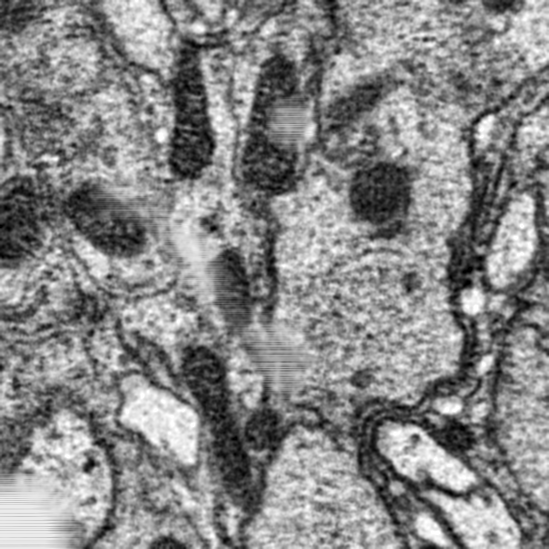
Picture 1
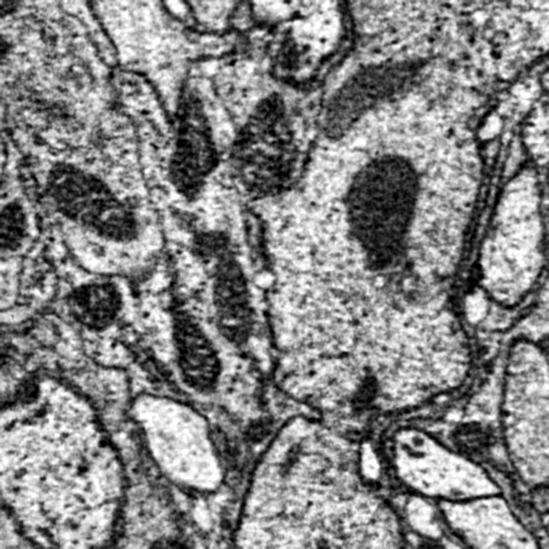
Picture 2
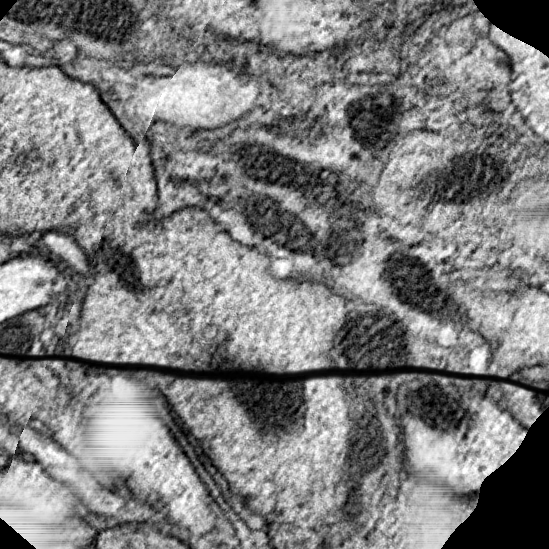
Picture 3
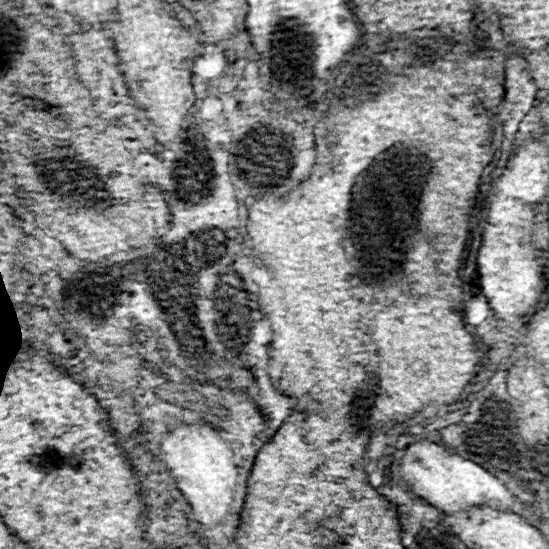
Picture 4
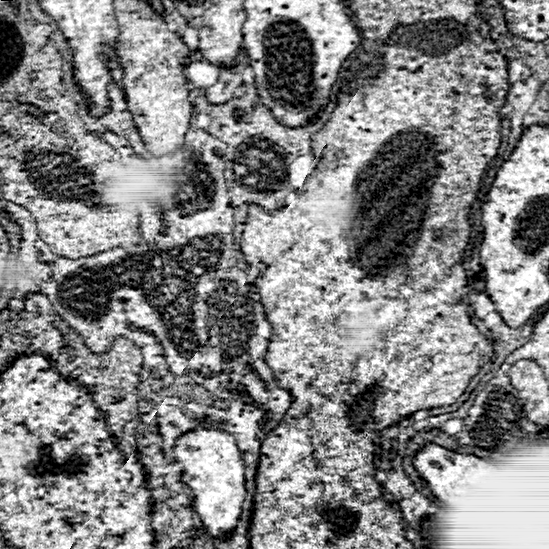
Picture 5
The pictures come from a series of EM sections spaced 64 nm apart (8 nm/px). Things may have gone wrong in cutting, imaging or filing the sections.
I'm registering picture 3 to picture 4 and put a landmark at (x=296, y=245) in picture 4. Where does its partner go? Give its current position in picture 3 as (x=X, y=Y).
(x=286, y=315)

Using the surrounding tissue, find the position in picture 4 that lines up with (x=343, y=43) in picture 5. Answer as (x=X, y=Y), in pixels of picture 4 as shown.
(x=347, y=37)

